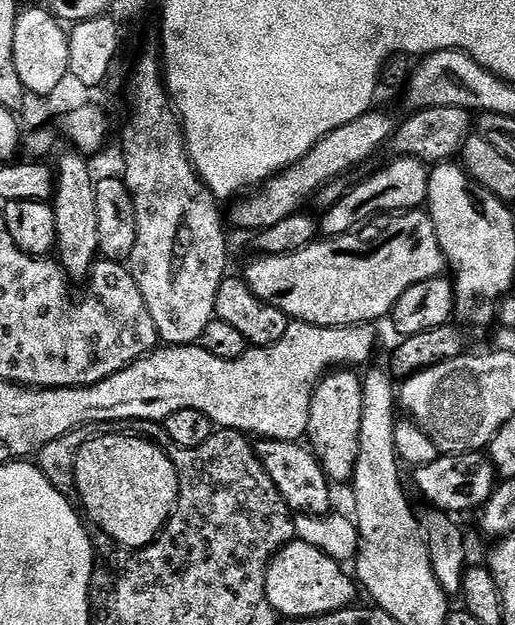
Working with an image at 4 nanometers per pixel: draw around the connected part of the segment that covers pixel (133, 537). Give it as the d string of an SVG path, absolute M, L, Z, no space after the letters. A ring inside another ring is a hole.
M137 433L105 435L94 434L79 449L77 461L73 467L75 492L81 498L80 506L85 506L84 514L89 514L88 522L101 530L100 534L107 540L112 540L124 549L146 547L157 539L165 529L166 523L176 509L179 497L179 477L175 465L169 460L165 449L157 448L156 442L150 441Z

